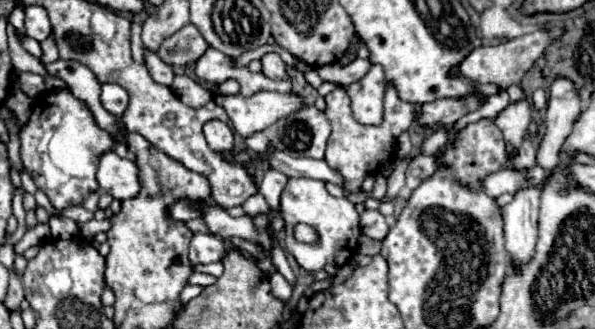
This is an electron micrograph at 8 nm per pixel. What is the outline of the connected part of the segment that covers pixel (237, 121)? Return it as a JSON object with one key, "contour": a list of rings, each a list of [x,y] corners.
{"contour":[[[258,92],[254,96],[220,96],[214,98],[216,104],[220,104],[232,124],[234,130],[242,136],[248,138],[256,132],[266,130],[270,124],[274,124],[280,118],[286,118],[292,112],[298,112],[300,106],[304,104],[304,98],[300,94],[278,94],[278,92]]]}

